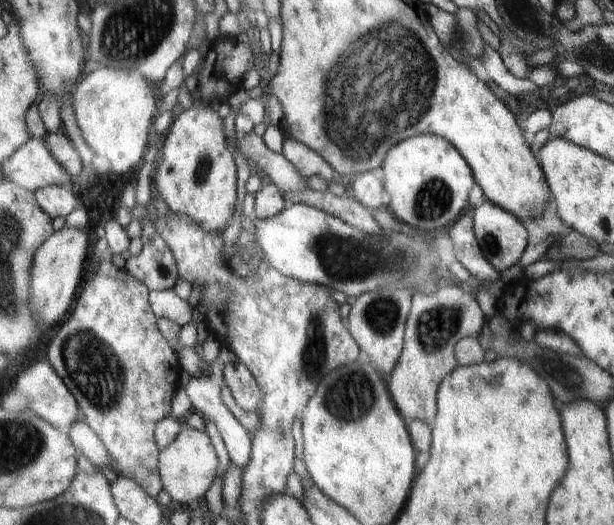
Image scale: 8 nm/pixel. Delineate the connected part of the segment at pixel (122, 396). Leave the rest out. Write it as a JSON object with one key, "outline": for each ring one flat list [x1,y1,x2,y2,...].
{"outline":[[101,237,95,245,95,255,93,257,93,266,90,270,90,277,85,282,83,290,80,292,80,299,78,299,78,305,76,305,76,311,72,317,68,317,70,321,64,323,64,327,60,329,60,333,57,333,56,337,49,345,47,355,49,361,53,364,54,369,57,369,58,373,65,379,65,382,69,384,70,389,77,395,78,401,81,404,82,411,87,416,86,421,90,424,90,427,102,437,102,441,106,443,112,459,114,459,114,467,116,471,120,471,122,475,126,475,127,478,134,477,141,487,144,487,152,497,157,498,162,489,165,489,163,483,163,477,161,471,161,447,158,445,157,429,158,423,163,419,166,419,173,413,173,403,178,393,178,385,180,385,180,371,184,367,180,367,180,361,178,361,178,355,174,351,174,347,170,343,169,339,166,339,162,328,160,327,161,319,157,312,154,311,153,304,150,301,151,289,141,279,133,274,127,267,122,268,112,263,114,261,114,253,112,253,112,247,107,237]]}

